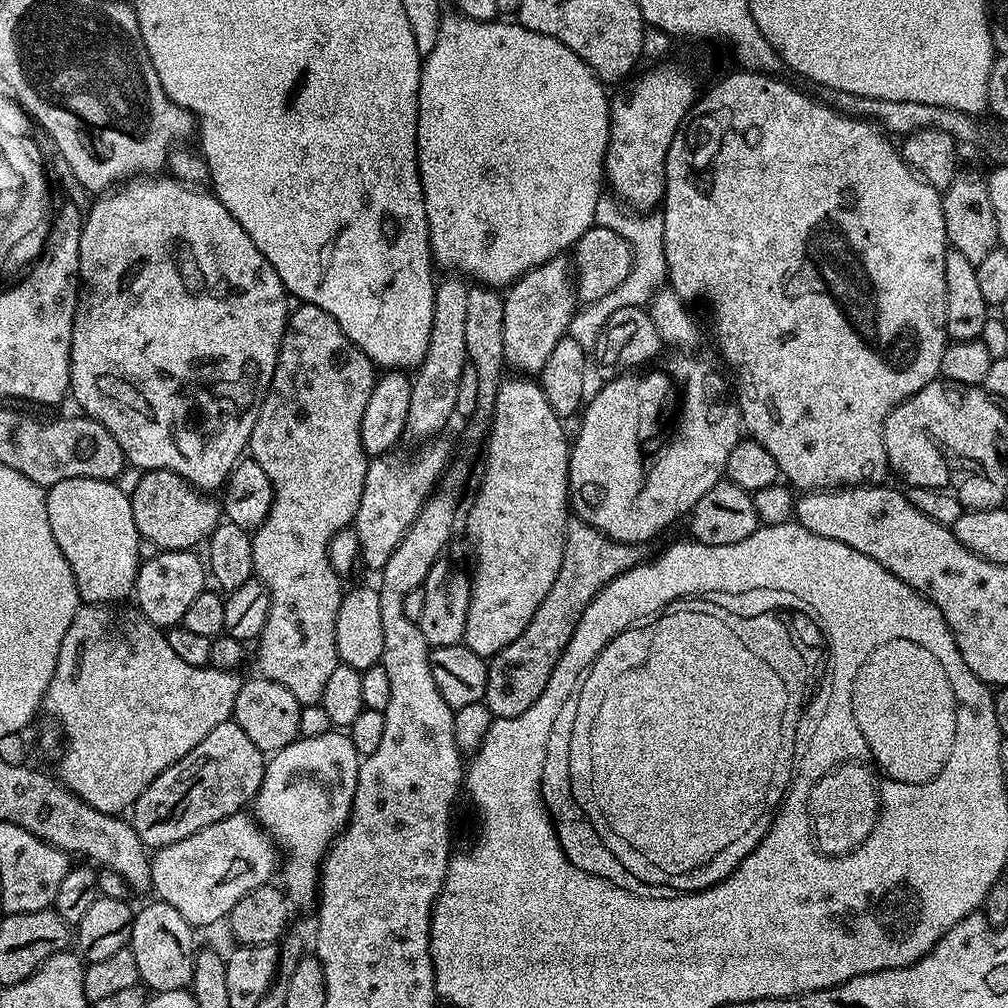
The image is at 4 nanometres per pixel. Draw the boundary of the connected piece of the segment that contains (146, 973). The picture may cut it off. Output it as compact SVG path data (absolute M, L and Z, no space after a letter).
M155 902L156 904L148 904L144 909L137 911L132 917L132 939L130 947L134 954L134 962L138 962L138 974L140 975L140 983L153 993L158 992L183 992L192 983L192 975L194 974L194 958L198 951L198 943L196 944L196 936L193 925L186 922L186 918L182 918L182 914L178 914L178 910L174 910L174 906L163 902Z

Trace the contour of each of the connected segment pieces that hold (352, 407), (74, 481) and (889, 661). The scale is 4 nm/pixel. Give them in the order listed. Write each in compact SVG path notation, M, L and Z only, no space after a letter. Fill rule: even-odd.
M303 303L300 310L295 310L289 315L288 324L284 327L284 337L278 350L278 362L274 366L274 378L270 382L268 393L264 395L264 401L258 410L258 422L254 422L254 430L248 439L247 451L250 453L251 459L256 460L258 466L262 466L262 470L266 470L266 478L270 478L270 486L272 487L270 514L266 518L266 522L262 522L262 526L251 533L252 549L254 550L254 576L255 579L264 583L270 594L270 614L266 618L266 626L260 631L258 643L255 645L255 647L257 646L256 660L260 663L259 675L263 679L273 680L286 686L286 690L290 690L290 694L294 694L294 698L302 706L320 703L322 690L326 690L326 682L330 679L330 674L334 674L334 670L340 664L340 655L336 649L336 639L334 638L334 626L338 618L338 606L342 602L345 589L340 588L342 578L330 566L328 547L334 534L338 534L343 528L353 527L358 514L358 504L362 502L362 486L366 486L366 470L370 463L370 457L364 451L360 427L362 426L362 418L366 414L366 402L370 402L370 394L377 379L378 372L372 359L361 348L354 346L354 342L350 342L350 338L346 338L346 334L342 334L342 326L338 326L338 322L334 322L334 318L330 318L330 314L326 310L313 304Z
M66 478L66 482L58 482L47 489L44 498L54 542L58 542L74 574L74 582L78 586L78 594L84 604L115 605L117 602L127 601L124 599L127 596L129 599L136 587L136 575L142 563L140 554L142 537L136 529L129 493L123 492L120 486L111 480L98 478Z
M900 641L880 648L860 672L855 691L857 720L864 735L868 736L865 746L871 759L876 759L875 767L881 773L884 771L884 776L889 780L925 784L944 769L950 758L956 729L953 727L952 694L941 667L924 649Z

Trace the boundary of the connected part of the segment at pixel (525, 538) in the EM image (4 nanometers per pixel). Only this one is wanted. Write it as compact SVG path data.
M512 374L501 380L498 398L492 411L492 423L486 433L488 461L484 464L484 481L468 508L468 540L476 555L476 573L471 573L470 610L462 643L474 654L491 658L518 634L530 626L534 610L542 606L558 570L562 566L564 535L570 519L568 490L568 453L570 436L564 433L565 421L546 402L546 394L535 379Z

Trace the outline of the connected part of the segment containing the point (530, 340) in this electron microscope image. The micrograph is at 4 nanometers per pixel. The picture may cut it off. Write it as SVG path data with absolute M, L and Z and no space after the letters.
M563 255L553 256L542 266L530 270L515 281L504 296L504 363L517 373L539 374L554 346L566 335L568 323L578 307L574 272L564 259Z

